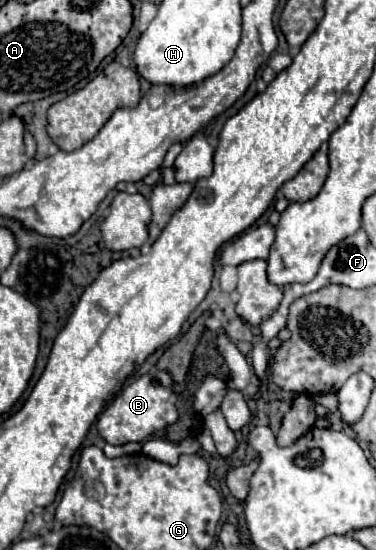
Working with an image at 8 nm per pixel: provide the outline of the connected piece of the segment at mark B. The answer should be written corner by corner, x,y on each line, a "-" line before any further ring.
165,370
147,372
127,386
113,398
113,402
101,412
97,420
97,430
103,440
109,444
127,444
127,442
143,442
157,430
173,424
178,419
176,401
178,395
173,391
173,378

